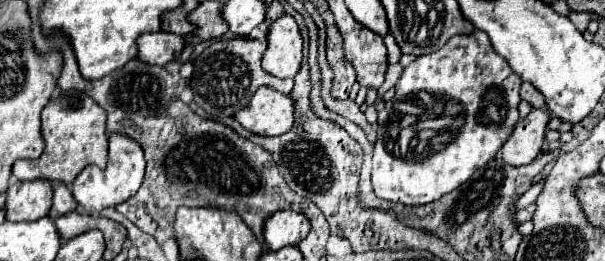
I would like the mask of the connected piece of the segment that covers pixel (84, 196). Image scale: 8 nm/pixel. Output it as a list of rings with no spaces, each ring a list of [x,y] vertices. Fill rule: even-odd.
[[[111,132],[109,146],[111,146],[109,148],[111,154],[109,154],[107,168],[101,170],[95,164],[89,164],[81,170],[81,174],[71,184],[71,192],[85,214],[99,214],[107,206],[117,206],[119,202],[133,196],[141,186],[143,172],[145,172],[145,156],[141,144],[121,132]]]

